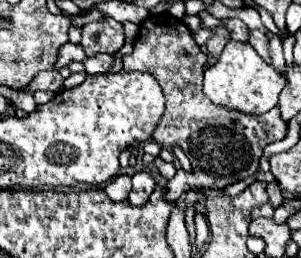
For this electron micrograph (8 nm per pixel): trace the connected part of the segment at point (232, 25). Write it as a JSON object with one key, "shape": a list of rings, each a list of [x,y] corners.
{"shape":[[[222,19],[222,21],[220,21],[220,25],[224,25],[224,27],[230,31],[232,39],[242,41],[242,43],[248,43],[250,33],[248,33],[248,27],[246,27],[240,19]]]}

